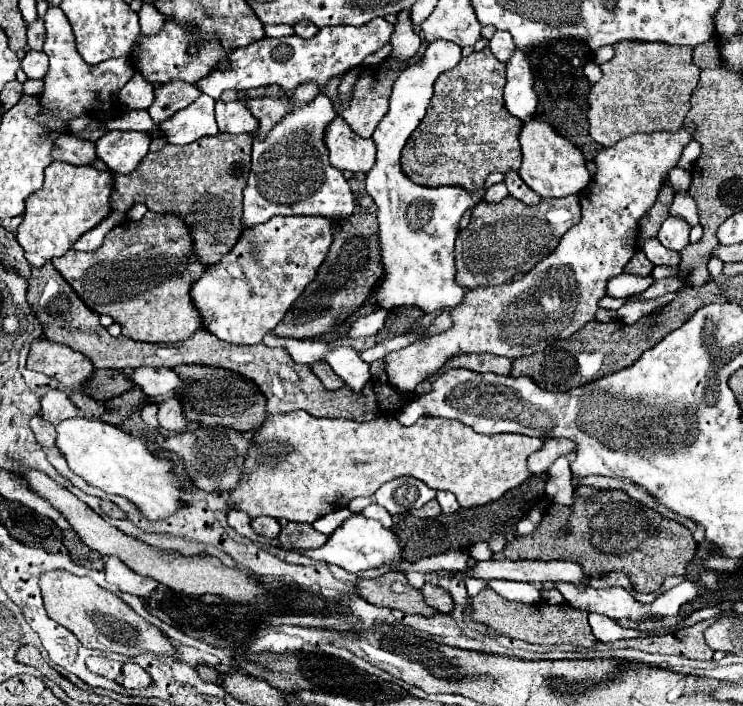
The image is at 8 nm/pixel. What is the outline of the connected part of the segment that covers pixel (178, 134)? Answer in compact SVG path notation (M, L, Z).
M199 96L195 104L179 110L169 120L163 122L165 136L171 144L189 144L203 136L219 134L215 122L215 104L209 96Z

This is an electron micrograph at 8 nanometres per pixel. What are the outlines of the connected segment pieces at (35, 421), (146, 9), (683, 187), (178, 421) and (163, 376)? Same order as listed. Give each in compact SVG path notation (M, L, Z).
M35 414L31 418L31 428L33 428L33 434L43 448L55 444L55 426L49 420L43 420L41 414Z
M143 4L141 12L139 12L139 20L141 20L141 32L147 36L157 34L165 22L163 14L159 14L155 6L147 6L147 4Z
M673 168L671 174L667 176L667 182L671 184L673 192L689 192L691 188L691 174L681 168Z
M167 398L159 405L158 421L160 426L169 432L185 432L191 422L183 416L183 404L177 398Z
M137 368L137 370L131 370L129 378L143 392L147 392L147 396L175 394L183 386L183 380L179 380L179 374L167 368Z

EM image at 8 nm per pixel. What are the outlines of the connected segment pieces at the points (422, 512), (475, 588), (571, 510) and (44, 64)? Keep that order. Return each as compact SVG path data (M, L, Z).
M431 500L431 502L427 502L423 508L413 510L411 514L413 514L413 516L419 516L419 518L437 518L437 516L441 514L441 508L439 508L437 500Z
M464 576L463 580L469 597L476 596L481 590L486 587L486 582L481 579Z
M581 486L581 494L575 492L571 506L549 504L535 532L511 540L493 558L569 560L579 562L587 576L595 576L597 572L625 572L633 590L647 594L659 592L669 576L685 574L693 556L695 540L685 526L665 520L655 510L629 498L623 490Z
M29 50L23 58L23 72L29 80L41 80L49 68L49 60L45 52L33 52Z

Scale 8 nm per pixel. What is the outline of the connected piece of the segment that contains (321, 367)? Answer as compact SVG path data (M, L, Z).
M315 364L315 366L311 366L313 368L313 372L315 372L315 376L323 382L323 386L327 388L327 390L339 390L341 386L343 386L343 382L341 382L341 378L327 366L327 364Z

